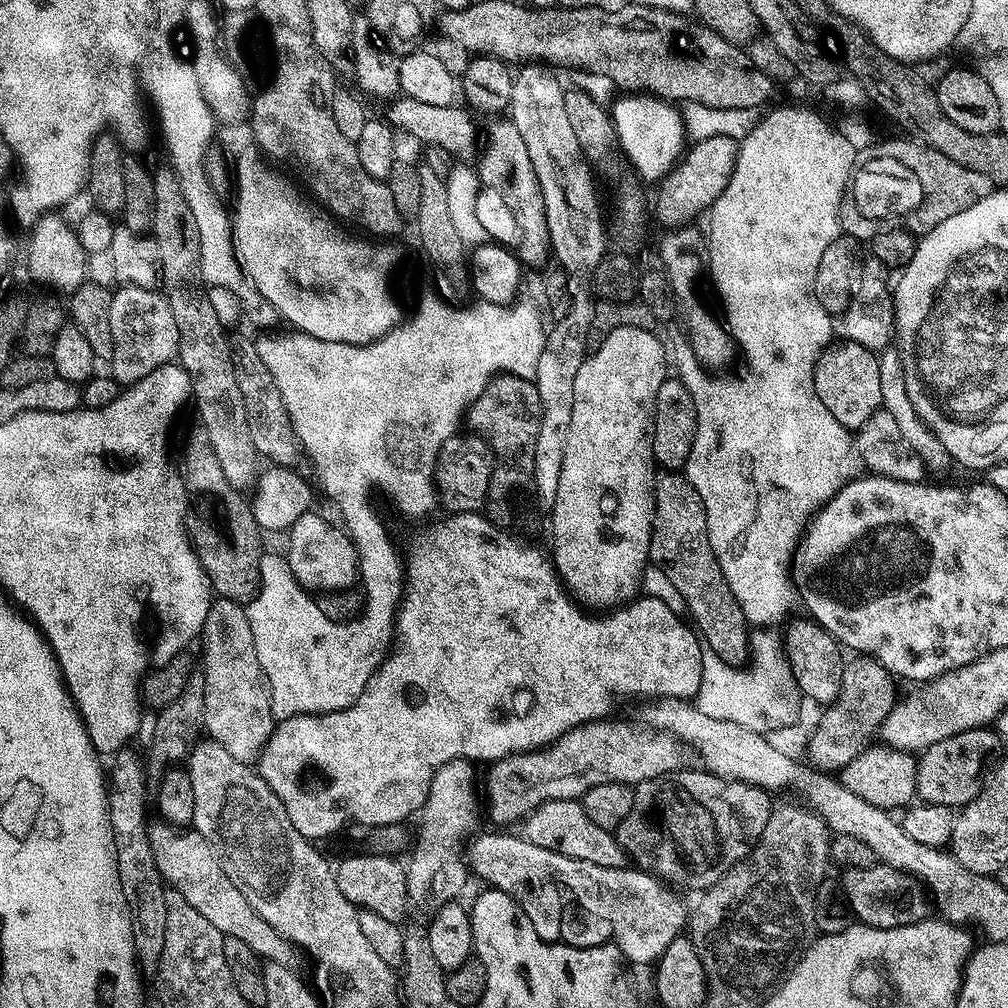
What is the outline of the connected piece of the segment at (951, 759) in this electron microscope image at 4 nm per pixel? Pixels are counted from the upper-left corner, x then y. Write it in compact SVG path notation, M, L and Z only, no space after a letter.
M991 727L971 728L965 732L954 734L950 738L942 738L934 742L929 748L923 749L919 753L916 764L916 794L925 804L941 804L953 810L963 809L964 805L969 804L974 799L986 783L984 771L995 769L1001 755L1000 749L1002 737L999 732Z

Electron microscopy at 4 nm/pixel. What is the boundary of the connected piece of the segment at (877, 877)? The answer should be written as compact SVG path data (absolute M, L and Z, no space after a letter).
M878 862L869 868L843 869L842 887L852 907L853 917L871 928L890 929L929 919L930 900L920 882L907 873L894 870L889 864Z

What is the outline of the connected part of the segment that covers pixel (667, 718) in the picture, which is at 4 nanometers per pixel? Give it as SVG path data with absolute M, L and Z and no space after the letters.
M660 700L655 705L656 724L660 730L670 730L672 735L679 737L687 745L698 748L704 755L703 764L707 771L721 776L724 780L741 780L743 784L754 784L758 788L773 790L772 788L788 788L796 780L796 764L780 748L771 744L769 737L763 732L746 730L746 726L738 726L738 722L726 722L718 718L710 718L704 713L703 708L697 708L695 703L683 700Z

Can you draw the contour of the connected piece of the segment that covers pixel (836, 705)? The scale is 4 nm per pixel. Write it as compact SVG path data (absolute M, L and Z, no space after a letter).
M852 658L844 666L840 693L831 705L823 709L820 721L808 740L808 760L816 768L837 768L843 770L850 762L854 762L865 748L869 747L881 735L886 718L894 707L894 677L880 663L871 658Z

